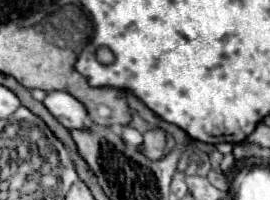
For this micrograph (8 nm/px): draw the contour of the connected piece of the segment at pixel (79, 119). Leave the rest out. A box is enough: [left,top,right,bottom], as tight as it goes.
[43,92,87,126]

